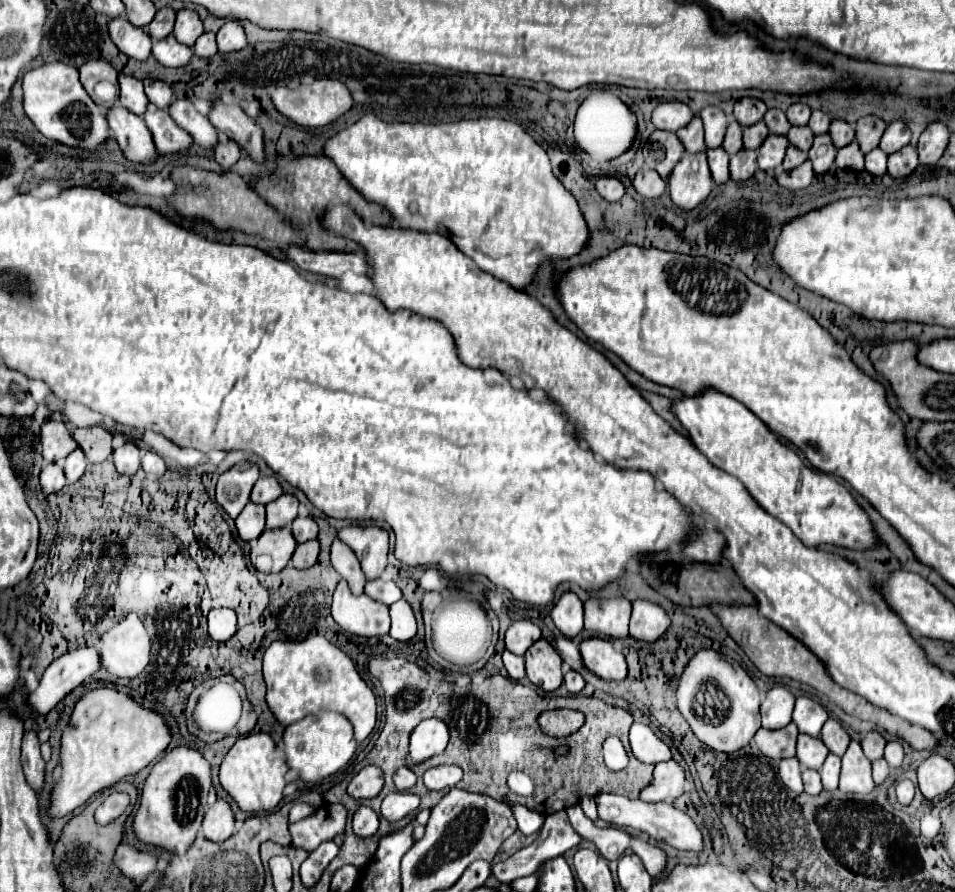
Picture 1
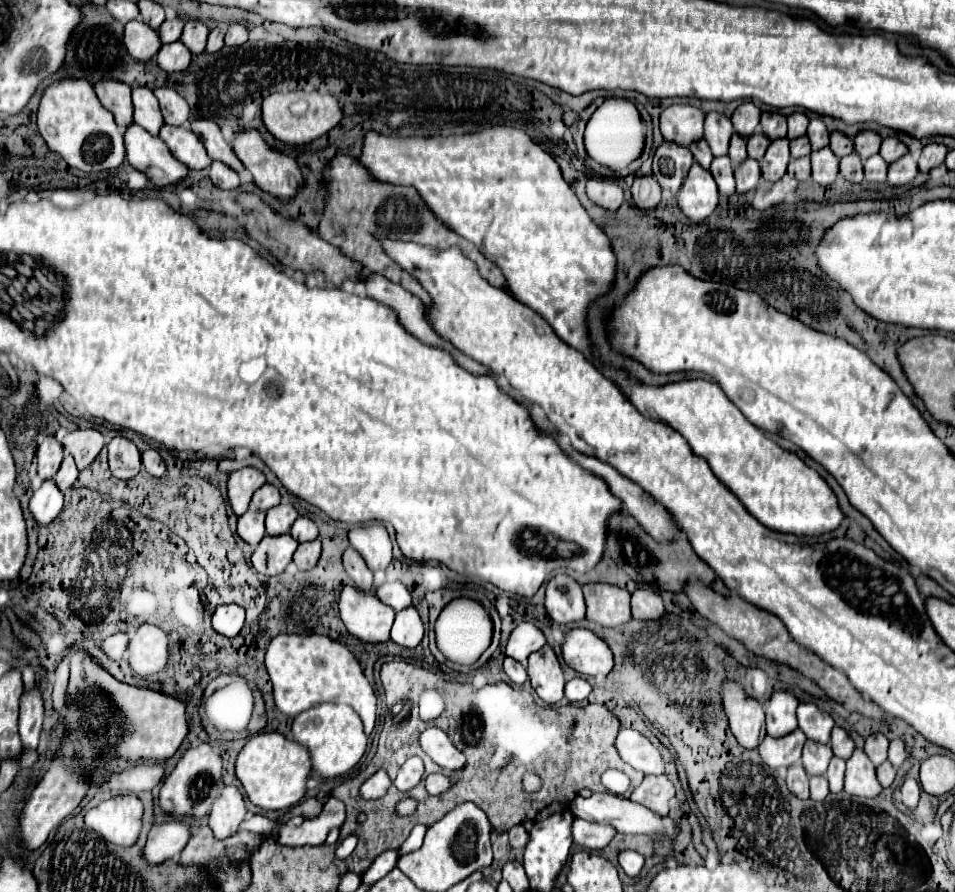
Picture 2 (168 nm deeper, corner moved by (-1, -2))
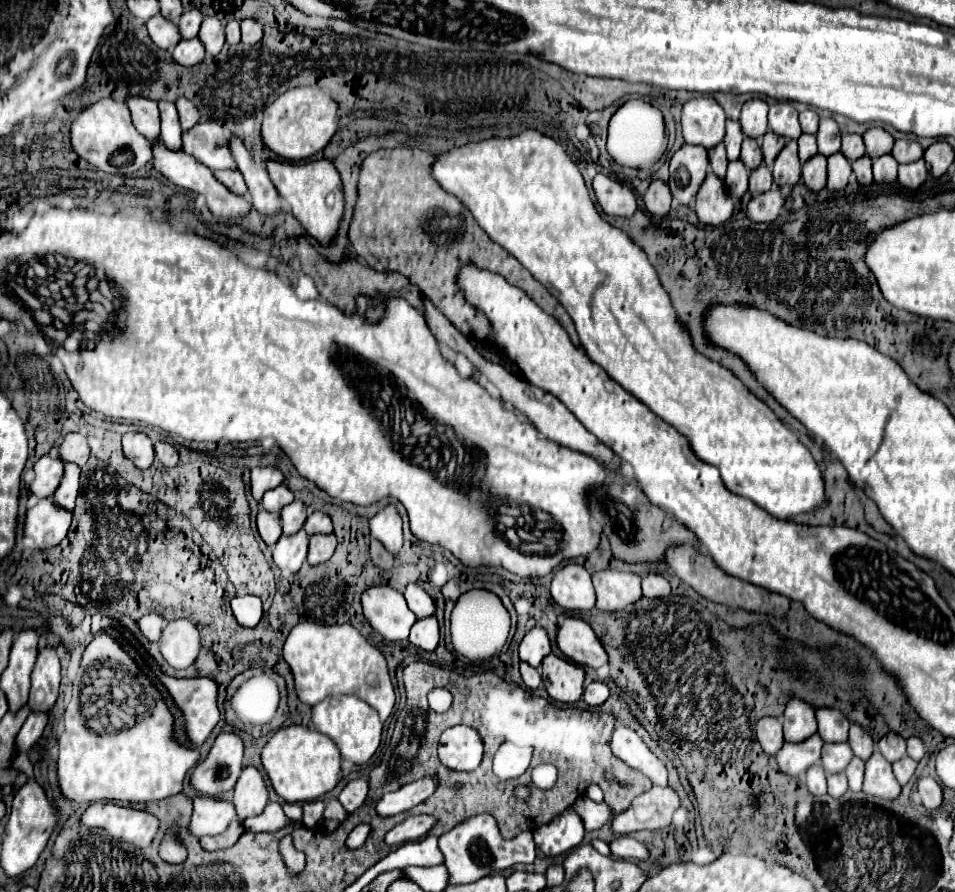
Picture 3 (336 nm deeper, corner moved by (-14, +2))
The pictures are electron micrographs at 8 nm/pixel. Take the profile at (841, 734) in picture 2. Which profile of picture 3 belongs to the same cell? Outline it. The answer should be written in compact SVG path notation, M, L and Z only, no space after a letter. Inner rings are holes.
M852 725L850 727L850 737L848 737L848 745L852 747L854 755L860 757L862 761L866 761L872 751L874 751L874 741L870 737L870 733L866 729L862 729L860 725Z

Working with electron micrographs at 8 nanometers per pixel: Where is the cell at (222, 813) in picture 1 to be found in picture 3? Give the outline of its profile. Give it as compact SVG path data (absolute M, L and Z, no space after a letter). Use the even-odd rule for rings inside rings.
M246 767L234 787L232 803L236 807L238 819L244 821L248 817L260 815L268 803L268 789L264 785L262 775L254 767Z

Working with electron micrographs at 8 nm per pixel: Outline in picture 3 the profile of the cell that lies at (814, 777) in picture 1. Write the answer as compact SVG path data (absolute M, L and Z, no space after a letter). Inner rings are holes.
M844 773L828 775L828 795L830 797L840 797L840 795L844 795L846 789L848 789L848 783L846 783L846 775Z

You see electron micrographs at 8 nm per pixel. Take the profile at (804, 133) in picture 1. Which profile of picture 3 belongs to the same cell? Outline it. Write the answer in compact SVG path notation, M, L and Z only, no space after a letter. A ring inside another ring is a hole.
M800 135L798 137L798 155L800 155L800 159L806 161L806 159L810 159L816 153L818 153L816 137L814 135Z

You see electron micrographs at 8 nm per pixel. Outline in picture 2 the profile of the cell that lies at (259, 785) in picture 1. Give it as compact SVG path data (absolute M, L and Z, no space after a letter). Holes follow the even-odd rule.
M271 731L271 733L251 735L247 739L247 745L237 757L235 771L251 803L255 803L263 811L283 811L291 809L303 799L307 791L305 785L311 775L311 759L309 751L303 745L283 737L281 733Z

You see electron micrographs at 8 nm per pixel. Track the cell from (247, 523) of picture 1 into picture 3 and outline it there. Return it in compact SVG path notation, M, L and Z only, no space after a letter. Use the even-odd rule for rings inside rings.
M260 511L256 515L256 523L258 523L258 533L264 539L266 545L274 545L278 541L278 537L282 535L282 523L280 523L280 513L268 513L268 511Z

